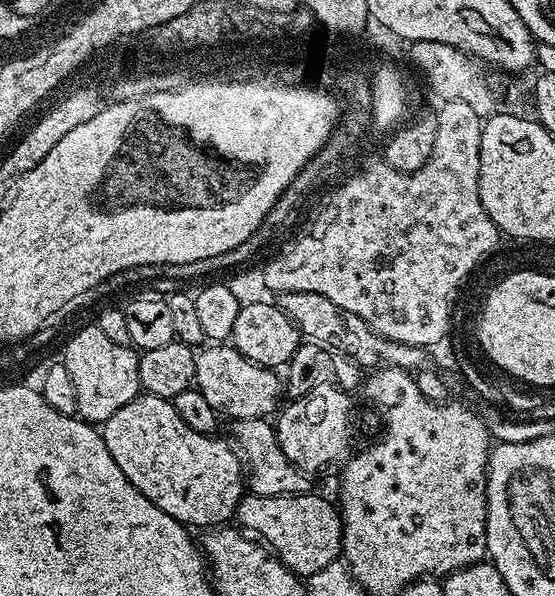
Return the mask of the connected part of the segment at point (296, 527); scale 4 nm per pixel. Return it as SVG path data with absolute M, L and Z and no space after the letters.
M317 494L299 496L245 495L236 508L235 519L245 533L259 538L291 572L301 578L341 559L344 546L344 522L335 503Z

